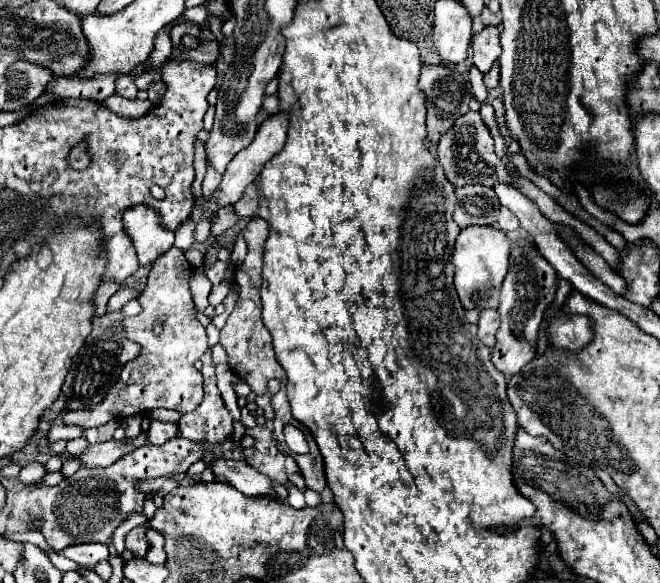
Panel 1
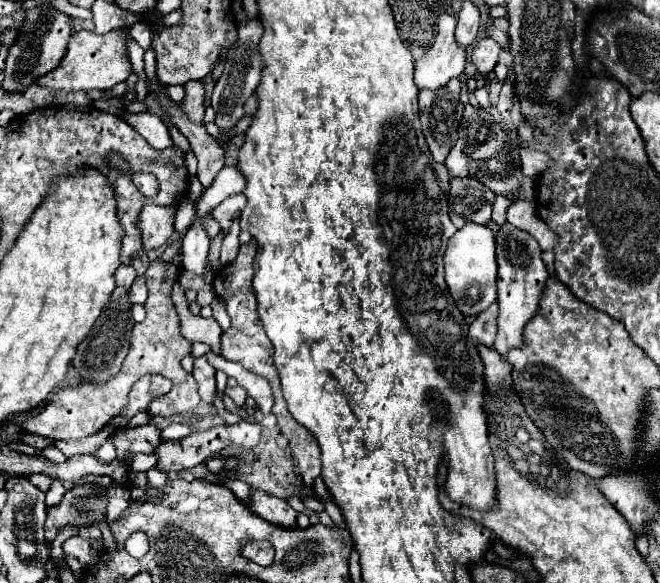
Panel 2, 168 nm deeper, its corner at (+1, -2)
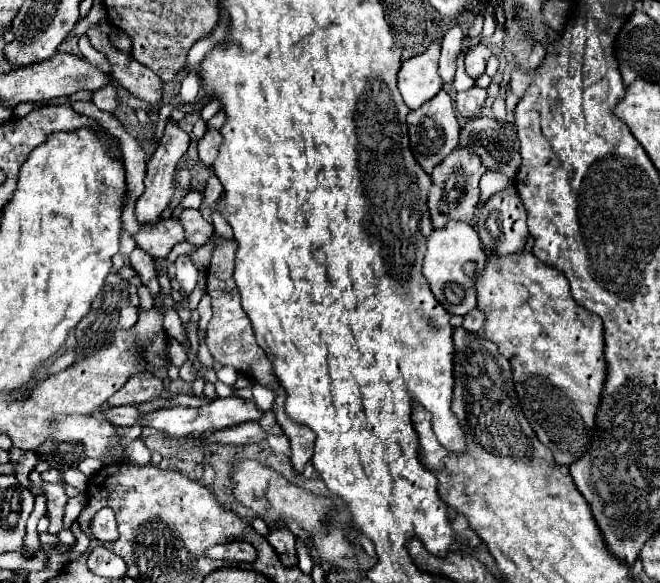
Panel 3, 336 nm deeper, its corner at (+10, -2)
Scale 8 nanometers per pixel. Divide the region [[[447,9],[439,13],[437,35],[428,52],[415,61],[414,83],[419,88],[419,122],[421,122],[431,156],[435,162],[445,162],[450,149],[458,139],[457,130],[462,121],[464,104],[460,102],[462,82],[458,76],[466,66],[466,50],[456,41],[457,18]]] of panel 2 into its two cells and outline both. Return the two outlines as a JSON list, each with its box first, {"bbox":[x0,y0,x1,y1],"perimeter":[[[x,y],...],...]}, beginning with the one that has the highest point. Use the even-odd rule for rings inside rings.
[{"bbox":[414,9,467,89],"perimeter":[[[447,9],[439,13],[437,35],[425,56],[415,61],[414,83],[419,89],[440,88],[465,70],[467,54],[456,41],[457,18],[454,17]]]},{"bbox":[419,77,464,162],"perimeter":[[[454,77],[435,90],[419,89],[419,122],[421,122],[429,151],[435,162],[445,162],[450,149],[458,139],[457,130],[464,111],[464,104],[460,102],[462,84],[458,77]]]}]

